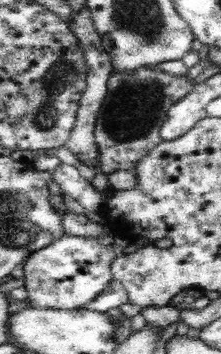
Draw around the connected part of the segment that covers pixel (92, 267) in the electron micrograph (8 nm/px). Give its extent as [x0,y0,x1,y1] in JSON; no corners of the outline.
[24,235,116,311]

